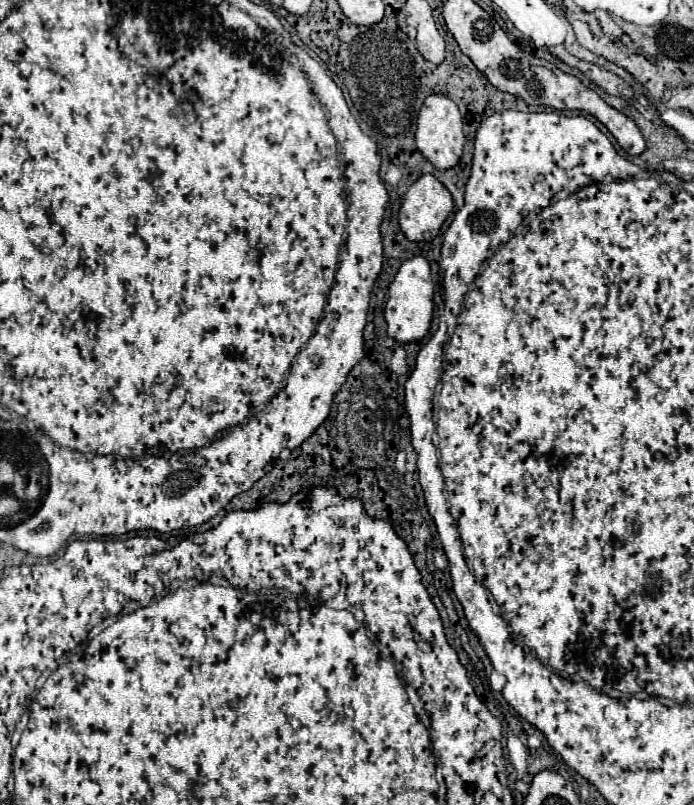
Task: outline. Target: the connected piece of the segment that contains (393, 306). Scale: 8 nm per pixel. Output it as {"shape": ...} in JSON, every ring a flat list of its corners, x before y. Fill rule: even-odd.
{"shape":[[421,255,407,259,389,285,389,301,385,305,387,333,399,343,419,341,429,333,433,319,433,281,429,261]]}

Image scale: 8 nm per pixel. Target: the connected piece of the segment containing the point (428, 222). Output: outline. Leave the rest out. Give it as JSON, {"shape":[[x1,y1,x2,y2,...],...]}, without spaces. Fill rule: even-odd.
{"shape":[[421,175,405,193,399,227,409,241,433,239,453,211,453,197,433,175]]}

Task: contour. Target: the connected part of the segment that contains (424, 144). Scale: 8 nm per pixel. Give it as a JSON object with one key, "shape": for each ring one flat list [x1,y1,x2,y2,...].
{"shape":[[429,95,419,111,417,131,415,131,417,149,437,167,437,169,451,169,459,163,465,135,463,135,463,115,459,107,445,95]]}

